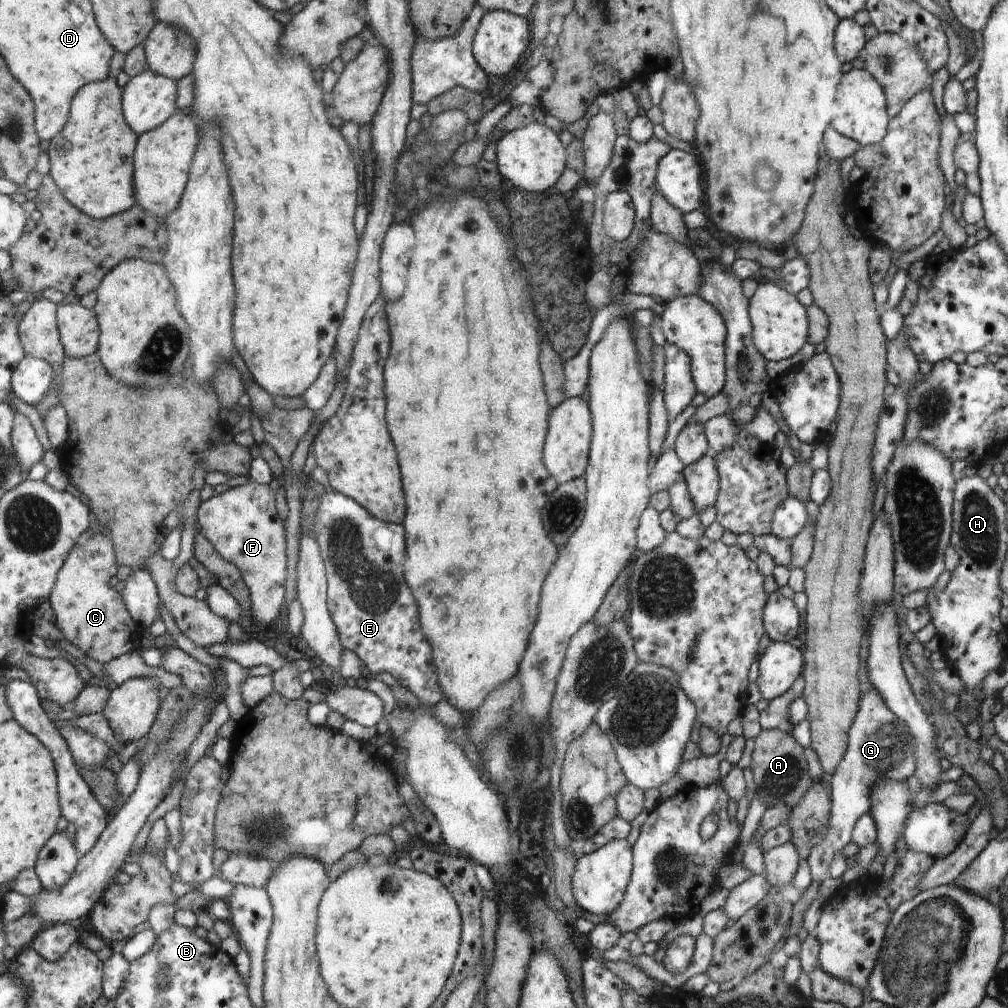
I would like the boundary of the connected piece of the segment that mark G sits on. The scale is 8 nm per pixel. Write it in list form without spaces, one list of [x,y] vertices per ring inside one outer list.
[[[875,687],[864,694],[863,704],[850,730],[847,754],[831,776],[825,778],[830,789],[830,828],[826,838],[811,849],[805,858],[811,880],[822,883],[829,877],[828,868],[836,854],[851,842],[853,828],[863,814],[870,812],[870,794],[878,780],[904,782],[916,772],[916,744],[906,722],[892,714]]]

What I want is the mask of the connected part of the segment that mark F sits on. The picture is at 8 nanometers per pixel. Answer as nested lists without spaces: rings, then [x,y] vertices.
[[[252,479],[244,485],[228,489],[201,503],[198,526],[224,556],[236,564],[250,592],[251,622],[254,627],[270,627],[284,604],[286,556],[284,556],[284,522],[276,512],[274,490],[269,484],[256,484]]]

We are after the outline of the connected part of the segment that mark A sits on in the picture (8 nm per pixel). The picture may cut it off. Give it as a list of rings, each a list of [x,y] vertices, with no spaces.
[[[778,728],[761,729],[754,742],[750,766],[754,786],[756,786],[754,796],[764,800],[768,807],[776,806],[778,802],[782,802],[784,806],[793,809],[803,799],[804,792],[811,788],[813,781],[808,772],[808,763],[804,756],[803,747],[792,735],[784,730],[778,730]]]

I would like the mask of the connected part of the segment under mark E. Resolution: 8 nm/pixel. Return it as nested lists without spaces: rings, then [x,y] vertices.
[[[327,492],[318,498],[318,510],[314,520],[312,534],[318,540],[323,563],[327,576],[327,609],[340,644],[352,652],[356,652],[365,669],[362,677],[386,672],[402,686],[410,690],[420,703],[428,708],[435,707],[445,698],[439,686],[439,674],[435,668],[434,653],[427,637],[424,636],[419,618],[419,602],[412,596],[404,576],[404,563],[406,563],[406,536],[404,528],[396,523],[381,521],[379,517],[372,516],[363,505],[358,504],[351,497],[341,492]]]

